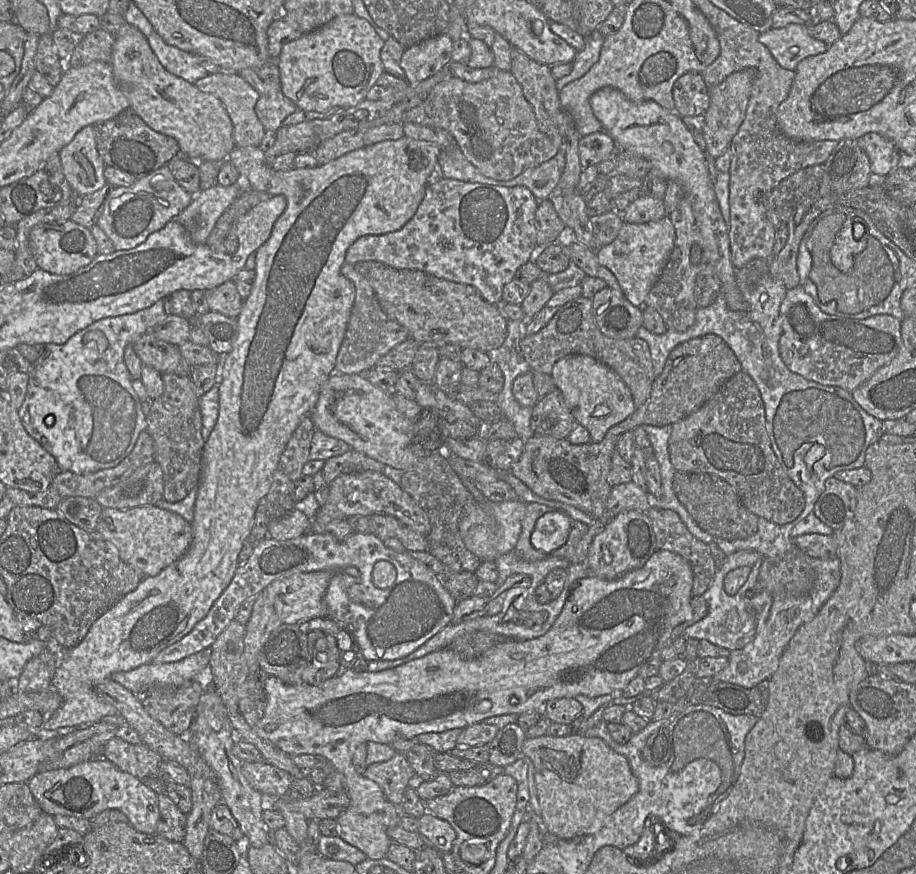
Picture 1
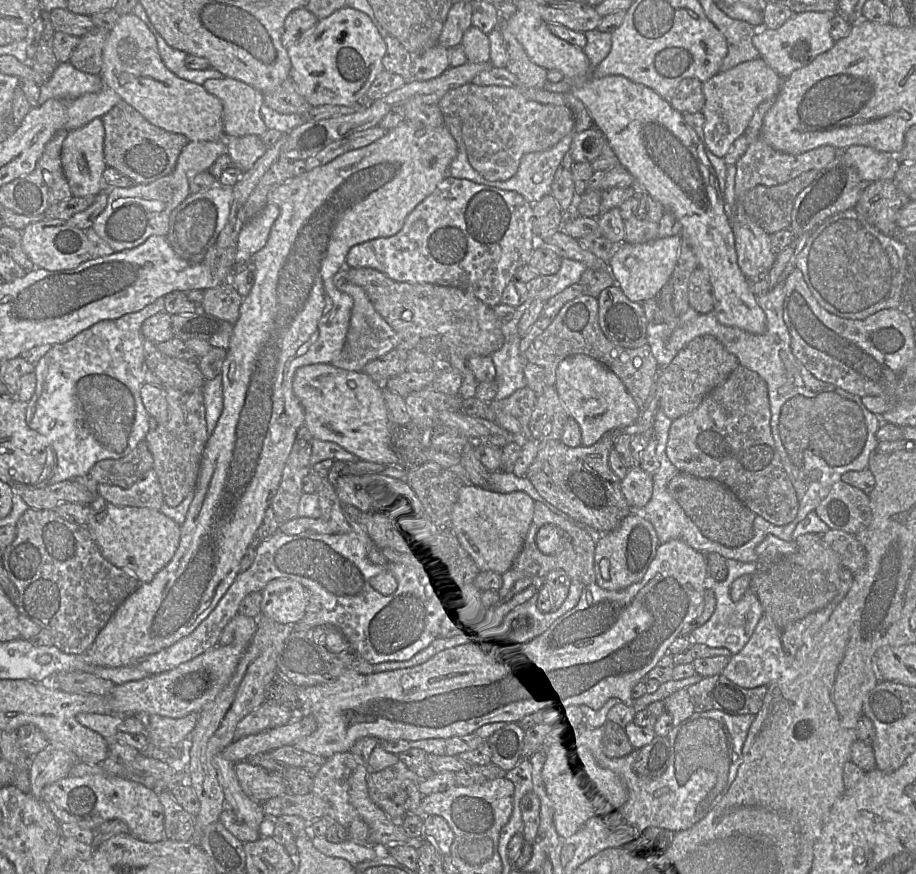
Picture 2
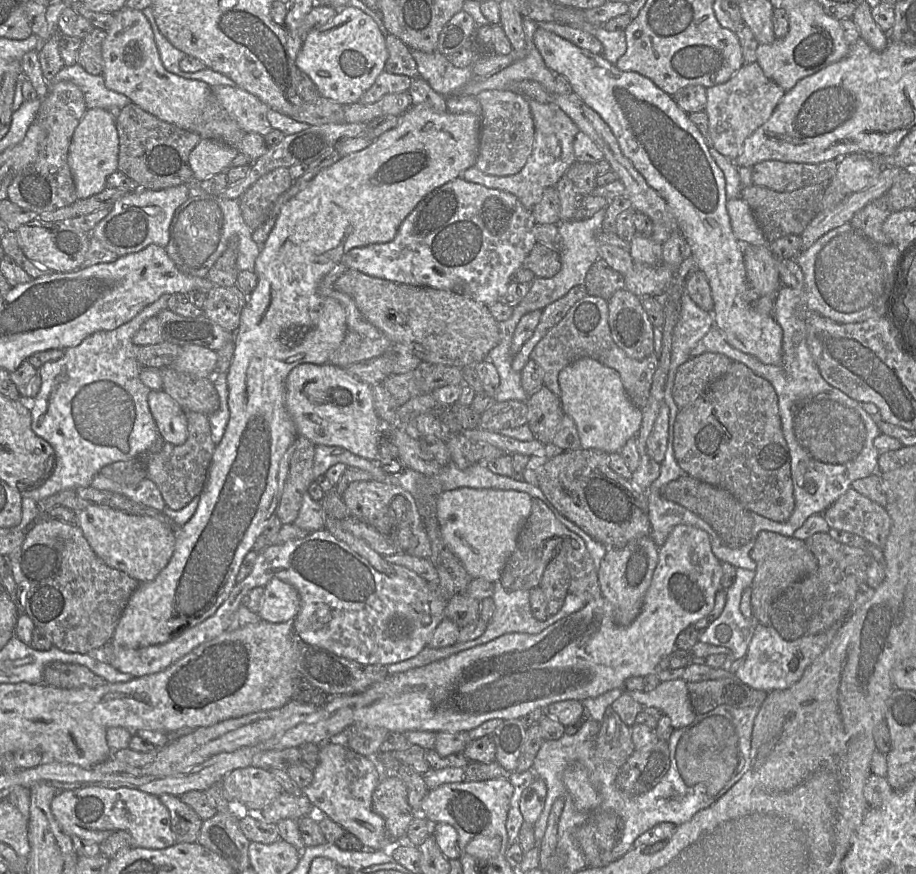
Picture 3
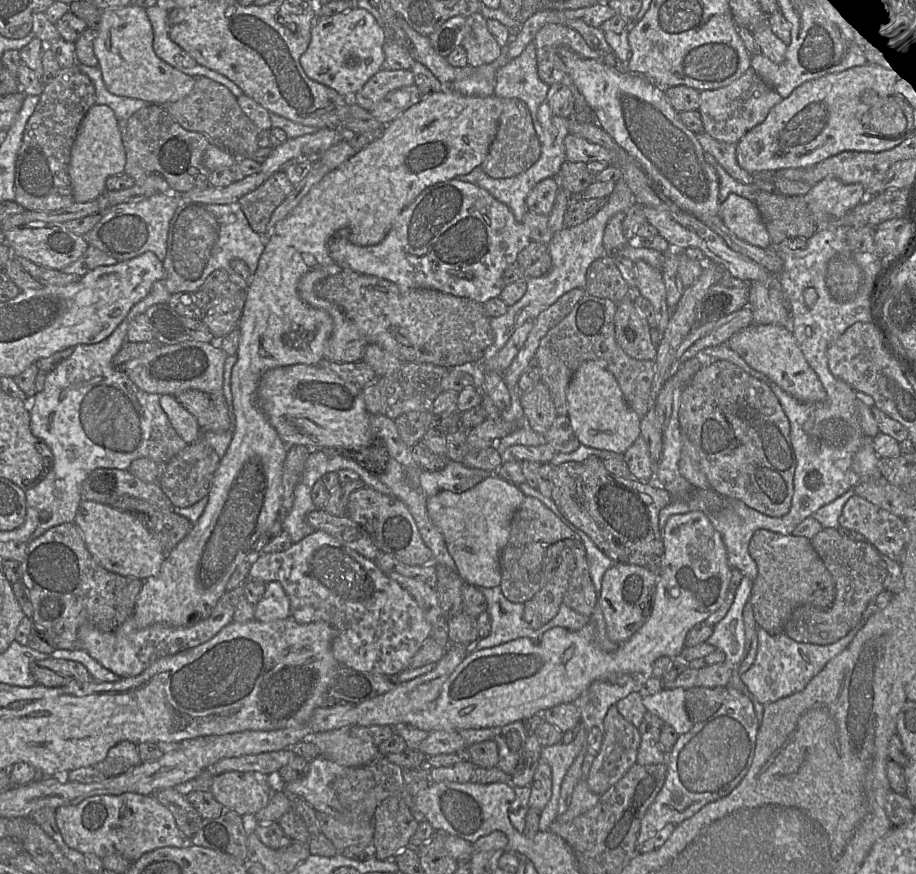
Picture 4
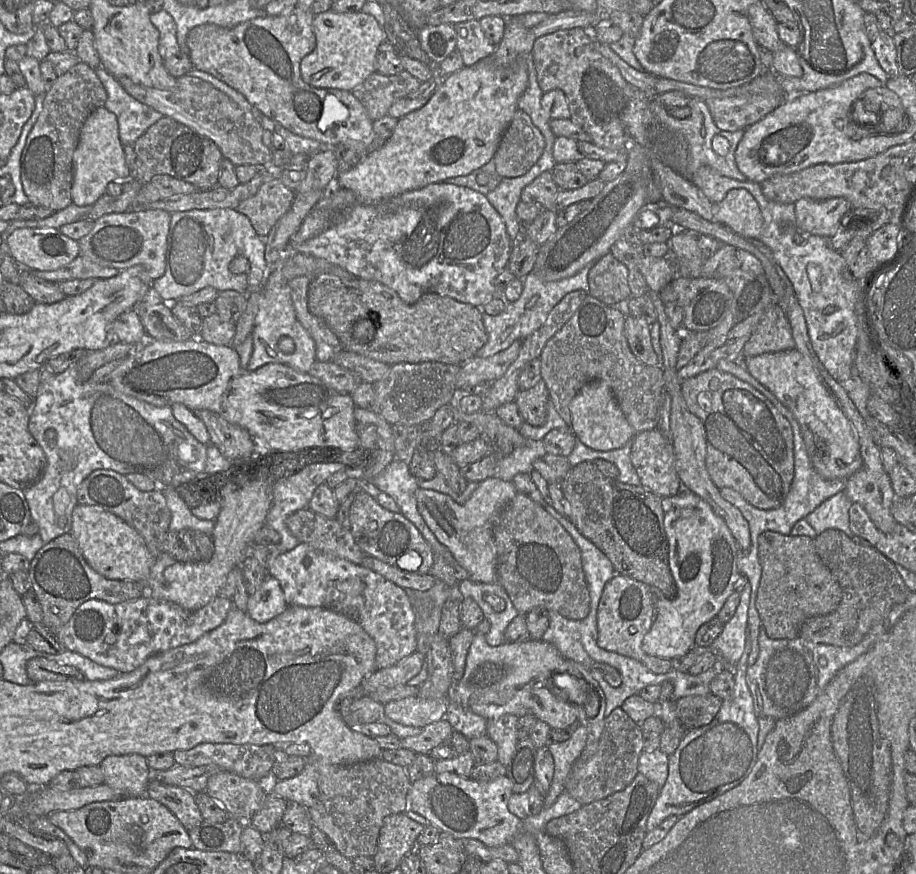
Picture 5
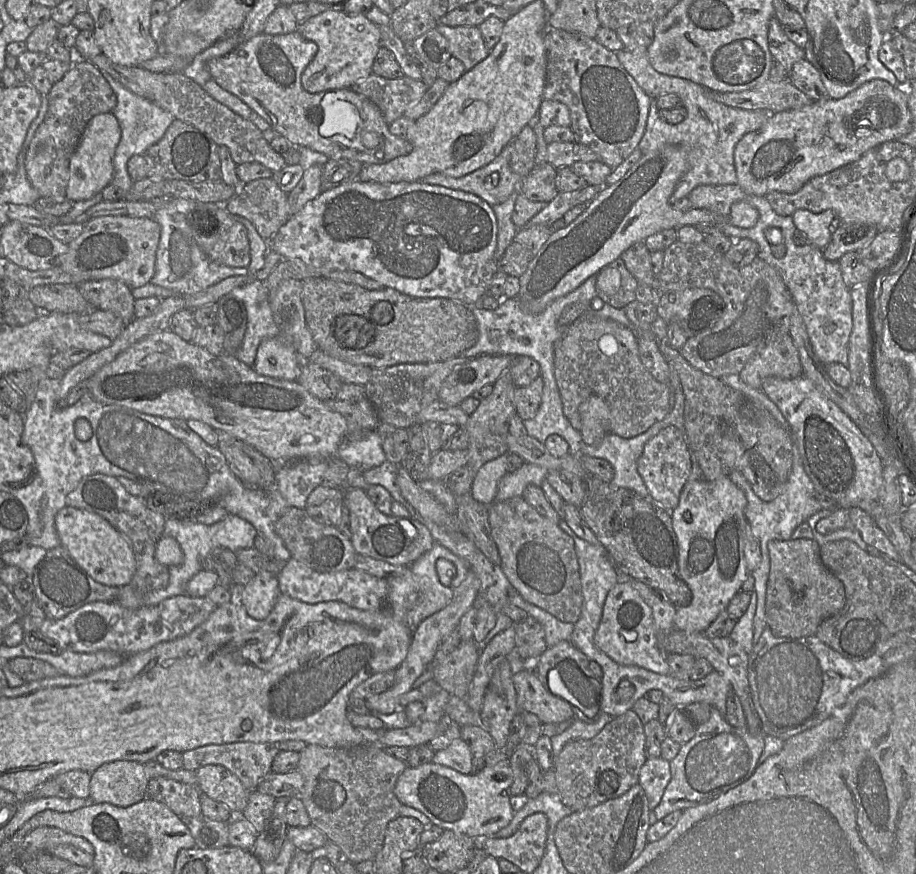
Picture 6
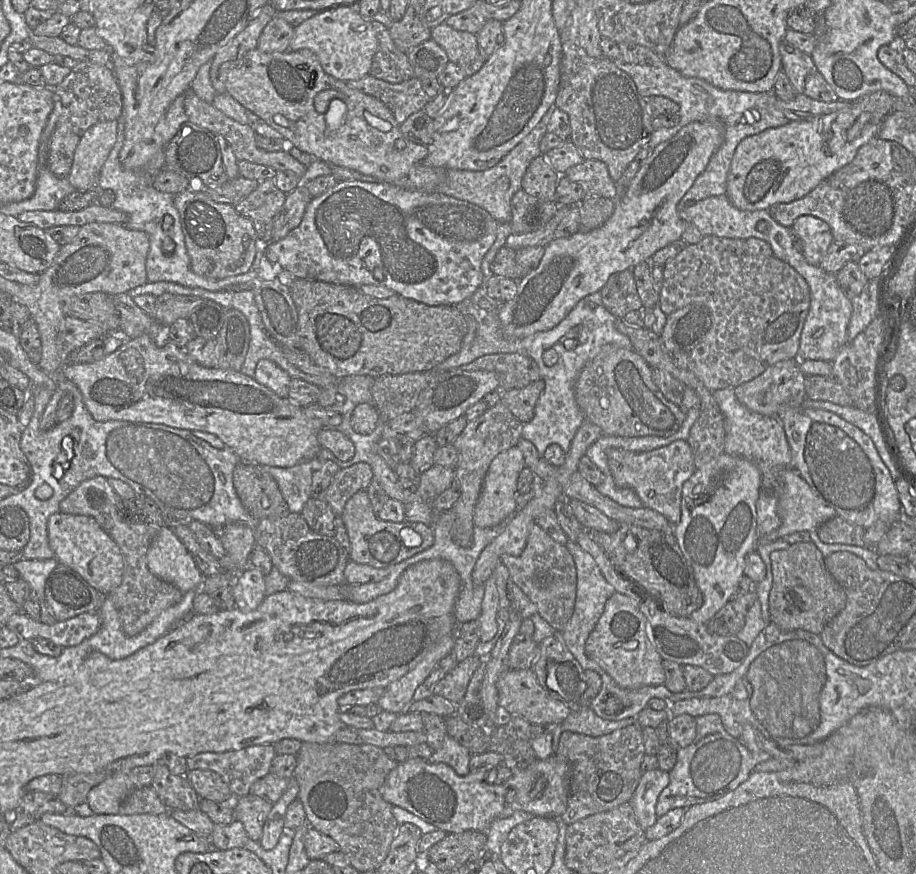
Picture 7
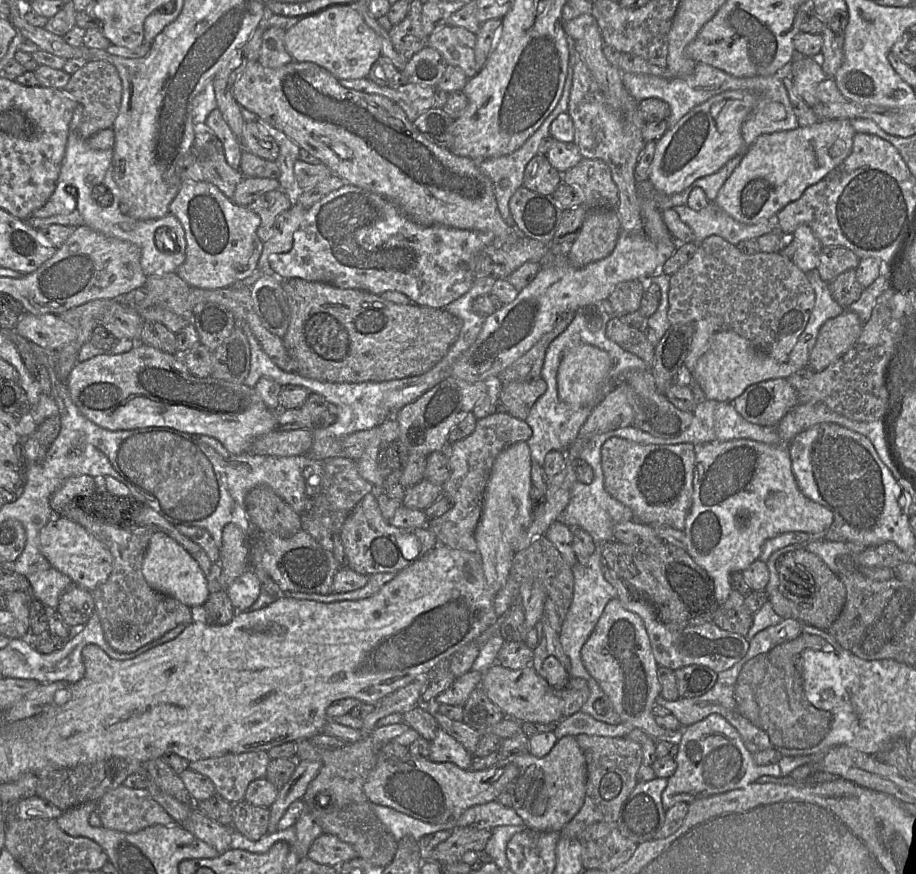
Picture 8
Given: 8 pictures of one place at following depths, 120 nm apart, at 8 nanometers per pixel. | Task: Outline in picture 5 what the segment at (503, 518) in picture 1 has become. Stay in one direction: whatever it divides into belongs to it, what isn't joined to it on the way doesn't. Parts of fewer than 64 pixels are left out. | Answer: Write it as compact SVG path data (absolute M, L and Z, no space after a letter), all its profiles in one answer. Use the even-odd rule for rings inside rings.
M490 477L479 483L471 497L464 504L459 504L447 494L419 487L416 491L418 509L437 539L452 553L456 561L469 574L469 580L492 584L497 582L497 557L494 542L494 520L499 511L517 494L512 482L497 477Z

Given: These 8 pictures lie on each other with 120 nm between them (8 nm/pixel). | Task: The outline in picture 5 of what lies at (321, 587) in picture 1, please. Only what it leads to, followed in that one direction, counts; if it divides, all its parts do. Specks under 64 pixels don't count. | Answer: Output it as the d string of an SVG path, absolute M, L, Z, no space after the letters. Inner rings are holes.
M268 575L260 589L249 595L246 612L256 622L266 623L282 614L287 607L279 580Z

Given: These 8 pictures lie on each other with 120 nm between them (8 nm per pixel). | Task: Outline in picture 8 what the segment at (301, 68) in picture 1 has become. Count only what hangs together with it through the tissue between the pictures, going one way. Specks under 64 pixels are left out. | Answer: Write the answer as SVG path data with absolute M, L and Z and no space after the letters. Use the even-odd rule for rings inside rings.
M333 6L303 16L286 30L286 51L298 62L312 62L329 71L338 80L368 77L371 67L381 56L381 43L360 11L354 6Z

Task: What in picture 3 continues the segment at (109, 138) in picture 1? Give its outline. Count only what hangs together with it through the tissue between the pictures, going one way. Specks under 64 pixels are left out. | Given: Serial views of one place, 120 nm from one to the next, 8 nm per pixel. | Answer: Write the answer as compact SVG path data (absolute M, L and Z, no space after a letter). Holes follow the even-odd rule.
M130 103L115 118L119 139L117 170L135 181L140 189L161 190L182 184L196 186L189 155L202 137L164 122Z

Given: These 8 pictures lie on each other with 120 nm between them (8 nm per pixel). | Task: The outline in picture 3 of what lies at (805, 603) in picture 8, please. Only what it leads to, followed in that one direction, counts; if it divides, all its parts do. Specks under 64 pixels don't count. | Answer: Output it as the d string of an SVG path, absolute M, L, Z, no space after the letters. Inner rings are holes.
M768 530L759 532L750 557L756 563L756 574L751 585L752 616L759 624L770 625L772 603L789 586L815 572L818 562L805 541Z

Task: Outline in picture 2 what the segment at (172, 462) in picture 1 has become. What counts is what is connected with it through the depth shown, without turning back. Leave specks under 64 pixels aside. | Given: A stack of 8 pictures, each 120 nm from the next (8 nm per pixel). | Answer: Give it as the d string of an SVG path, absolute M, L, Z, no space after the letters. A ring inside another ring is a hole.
M164 388L164 392L168 403L168 420L150 429L145 441L153 456L153 469L162 488L164 503L176 507L190 492L195 491L209 434L202 390L188 393Z

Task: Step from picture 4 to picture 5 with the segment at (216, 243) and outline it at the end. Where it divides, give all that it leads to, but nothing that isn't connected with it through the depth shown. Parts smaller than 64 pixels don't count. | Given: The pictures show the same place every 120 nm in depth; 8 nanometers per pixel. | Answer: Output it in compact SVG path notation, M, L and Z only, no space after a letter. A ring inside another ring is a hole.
M233 208L191 209L173 212L170 219L165 272L160 278L151 282L164 302L175 302L205 287L213 287L219 293L224 290L236 290L246 294L248 285L249 291L255 292L266 281L268 264L265 259L265 241L258 236L250 220L244 214ZM238 255L248 259L250 263L248 273L233 274L229 270L229 263Z

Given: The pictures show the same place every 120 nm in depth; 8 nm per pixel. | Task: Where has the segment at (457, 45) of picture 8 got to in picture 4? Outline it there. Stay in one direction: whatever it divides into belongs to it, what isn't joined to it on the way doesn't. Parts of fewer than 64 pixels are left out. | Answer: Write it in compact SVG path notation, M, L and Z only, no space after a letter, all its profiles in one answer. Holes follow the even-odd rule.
M479 12L466 18L461 46L466 50L468 65L490 64L501 55L501 47L488 29L487 19Z

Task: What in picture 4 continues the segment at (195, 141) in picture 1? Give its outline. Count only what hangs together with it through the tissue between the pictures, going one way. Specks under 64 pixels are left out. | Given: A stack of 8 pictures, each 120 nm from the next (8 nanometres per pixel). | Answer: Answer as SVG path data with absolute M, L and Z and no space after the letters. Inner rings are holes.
M129 4L123 8L102 11L97 32L94 54L110 93L164 105L184 98L192 90L195 78L176 70L155 54L154 34L146 9Z

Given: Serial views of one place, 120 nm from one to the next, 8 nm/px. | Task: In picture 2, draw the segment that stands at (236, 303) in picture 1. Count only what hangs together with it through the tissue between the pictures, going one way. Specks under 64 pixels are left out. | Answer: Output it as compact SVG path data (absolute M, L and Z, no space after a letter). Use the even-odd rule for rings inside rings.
M228 281L215 288L203 292L203 310L207 314L223 319L232 325L240 315L240 306L243 297L238 293L233 284Z

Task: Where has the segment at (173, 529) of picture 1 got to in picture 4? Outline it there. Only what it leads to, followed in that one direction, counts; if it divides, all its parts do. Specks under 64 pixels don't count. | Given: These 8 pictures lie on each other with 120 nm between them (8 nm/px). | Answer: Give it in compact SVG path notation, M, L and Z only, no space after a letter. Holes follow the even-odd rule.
M82 499L74 523L94 560L110 572L144 581L157 575L166 559L167 554L159 540L133 513Z

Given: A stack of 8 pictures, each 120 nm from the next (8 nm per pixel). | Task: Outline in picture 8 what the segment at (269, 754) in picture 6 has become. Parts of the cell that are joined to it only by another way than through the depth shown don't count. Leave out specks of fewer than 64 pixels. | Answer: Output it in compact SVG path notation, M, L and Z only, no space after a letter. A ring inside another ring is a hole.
M267 751L227 753L189 762L189 768L207 776L213 782L216 793L235 804L244 800L252 781L266 777L270 761Z

